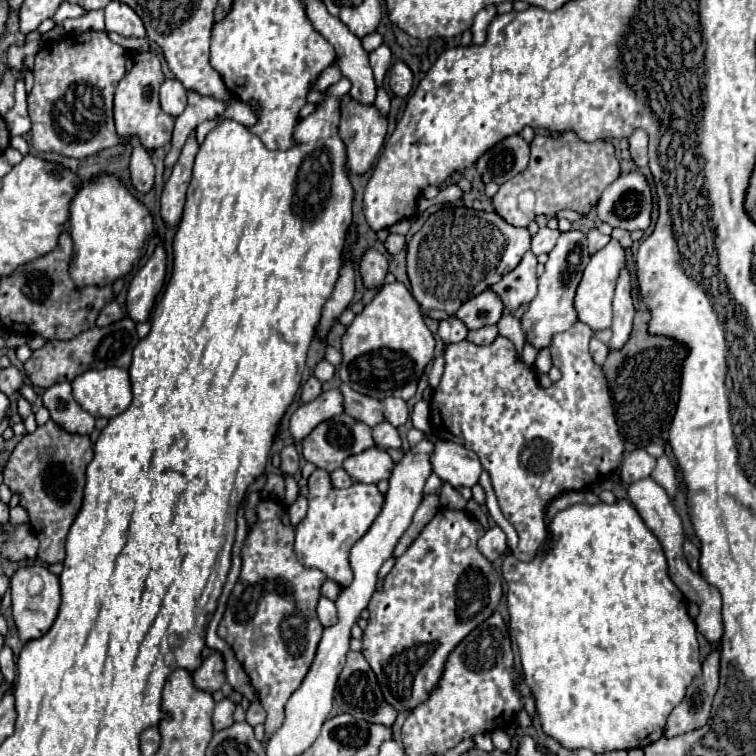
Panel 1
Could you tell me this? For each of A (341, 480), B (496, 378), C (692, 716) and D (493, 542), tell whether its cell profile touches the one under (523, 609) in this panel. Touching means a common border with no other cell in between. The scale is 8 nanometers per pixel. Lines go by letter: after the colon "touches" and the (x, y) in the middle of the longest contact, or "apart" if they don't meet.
A: apart
B: touches (508, 520)
C: touches (682, 699)
D: touches (505, 537)

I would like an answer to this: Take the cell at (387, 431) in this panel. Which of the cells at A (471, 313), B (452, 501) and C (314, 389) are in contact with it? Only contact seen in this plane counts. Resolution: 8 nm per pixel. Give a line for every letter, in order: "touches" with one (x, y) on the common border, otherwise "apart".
A: apart
B: apart
C: apart

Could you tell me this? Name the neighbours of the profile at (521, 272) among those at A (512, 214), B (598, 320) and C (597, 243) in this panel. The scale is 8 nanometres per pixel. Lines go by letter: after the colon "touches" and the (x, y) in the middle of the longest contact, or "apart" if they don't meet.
A: apart
B: apart
C: apart

